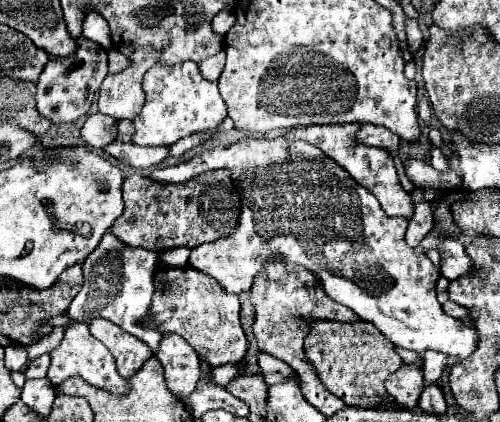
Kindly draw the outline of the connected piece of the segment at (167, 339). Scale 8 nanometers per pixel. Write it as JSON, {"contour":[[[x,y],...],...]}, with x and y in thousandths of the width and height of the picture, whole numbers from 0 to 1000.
{"contour":[[[326,796],[314,848],[330,872],[334,919],[350,943],[370,948],[406,896],[394,834],[354,796]]]}

